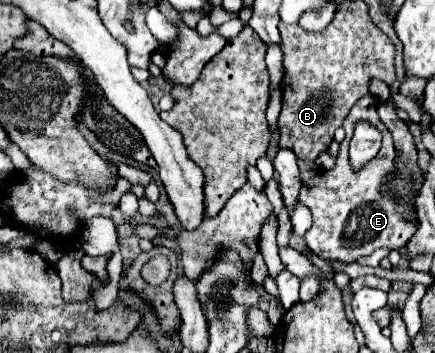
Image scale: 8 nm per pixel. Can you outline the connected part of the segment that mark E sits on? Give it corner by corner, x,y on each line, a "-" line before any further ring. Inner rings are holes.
364,96
350,110
350,116
344,120
346,138
340,144
336,166
332,170
320,170
314,176
314,180
310,180
310,186
304,184
300,190
300,202
310,208
314,220
304,240
312,254
328,262
334,260
356,262
360,256
368,256
378,248
398,250
406,246
414,236
414,232
418,230
418,222
412,220
414,218
412,208
398,204
384,188
384,178
394,172
396,150
390,132
384,128
382,120
378,118
374,100
376,100
374,96
-
360,120
366,120
368,124
372,124
382,132
382,148
372,162
368,162
360,172
354,172
348,160
348,142
352,138
356,122

